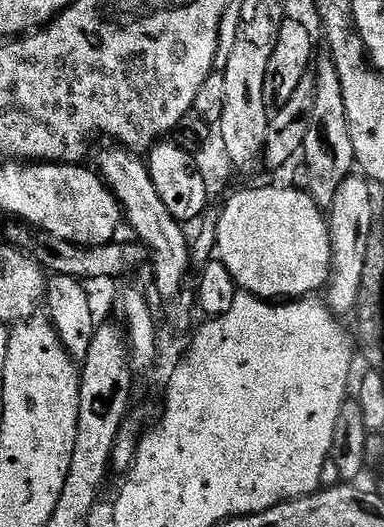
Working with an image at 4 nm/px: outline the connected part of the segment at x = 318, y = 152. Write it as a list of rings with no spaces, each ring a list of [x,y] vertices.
[[[325,59],[320,63],[319,69],[317,65],[315,73],[317,79],[315,106],[310,113],[309,127],[302,150],[315,177],[309,192],[320,208],[329,209],[334,205],[336,195],[346,182],[344,180],[352,169],[354,171],[357,162],[347,117],[349,103],[345,91],[344,93],[342,91],[343,81],[339,71],[331,60]]]

